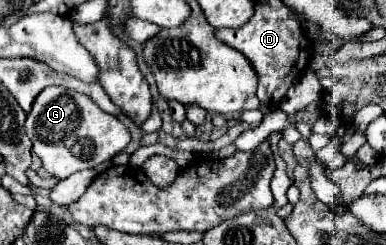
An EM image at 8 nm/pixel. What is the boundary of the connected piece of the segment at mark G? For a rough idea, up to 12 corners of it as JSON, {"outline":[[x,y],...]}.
{"outline":[[61,85],[35,97],[25,131],[59,179],[131,141],[115,115]]}

